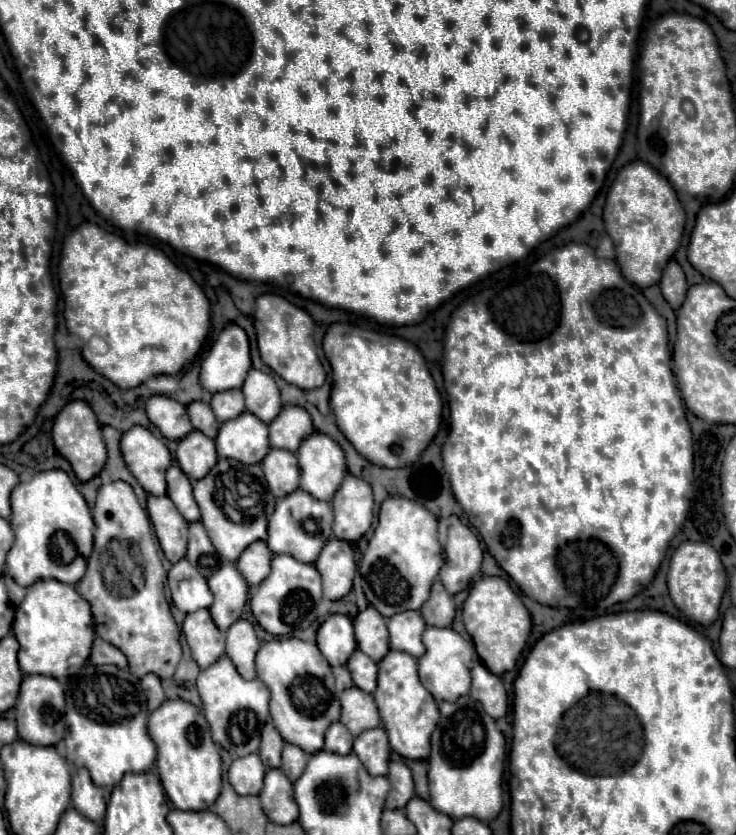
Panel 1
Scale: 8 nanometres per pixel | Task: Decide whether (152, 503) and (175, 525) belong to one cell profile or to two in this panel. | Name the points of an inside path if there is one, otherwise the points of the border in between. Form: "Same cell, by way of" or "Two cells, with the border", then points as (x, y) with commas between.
Same cell, by way of (161, 518)

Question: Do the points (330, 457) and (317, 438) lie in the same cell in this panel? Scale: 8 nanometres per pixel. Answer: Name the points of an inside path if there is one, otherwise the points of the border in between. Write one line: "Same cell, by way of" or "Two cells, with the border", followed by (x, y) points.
Same cell, by way of (324, 447)

